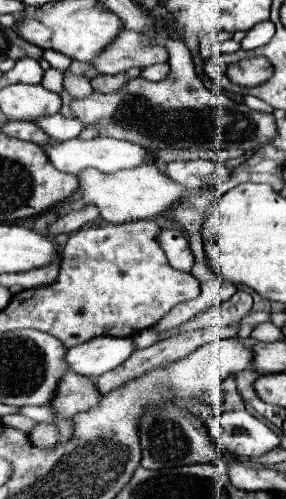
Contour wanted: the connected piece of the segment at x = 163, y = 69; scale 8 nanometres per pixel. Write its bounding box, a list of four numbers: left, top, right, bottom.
[141,62,169,82]

